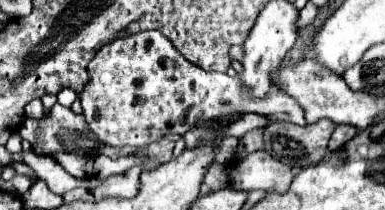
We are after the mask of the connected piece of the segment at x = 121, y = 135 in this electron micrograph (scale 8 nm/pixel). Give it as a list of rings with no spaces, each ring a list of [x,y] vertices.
[[[140,31],[106,43],[88,63],[88,83],[80,93],[90,131],[110,147],[146,147],[162,135],[184,135],[194,121],[212,121],[228,111],[258,113],[270,119],[306,125],[304,109],[286,93],[272,89],[268,97],[252,101],[248,89],[240,89],[238,77],[208,73],[186,61],[160,31]]]

